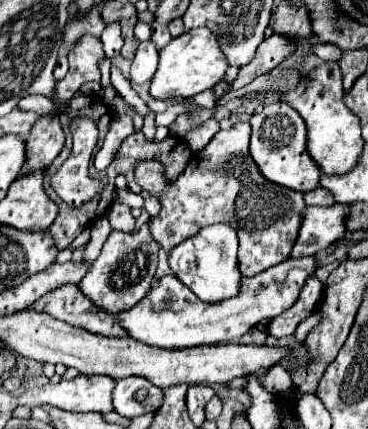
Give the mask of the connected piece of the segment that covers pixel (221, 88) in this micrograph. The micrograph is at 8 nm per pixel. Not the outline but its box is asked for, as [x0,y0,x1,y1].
[213,35,295,101]

